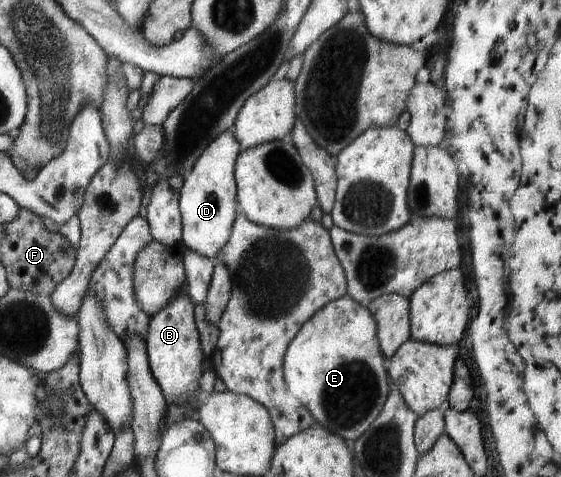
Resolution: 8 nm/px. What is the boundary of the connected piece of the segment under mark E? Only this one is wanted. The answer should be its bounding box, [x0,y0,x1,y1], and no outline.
[283,294,391,439]

